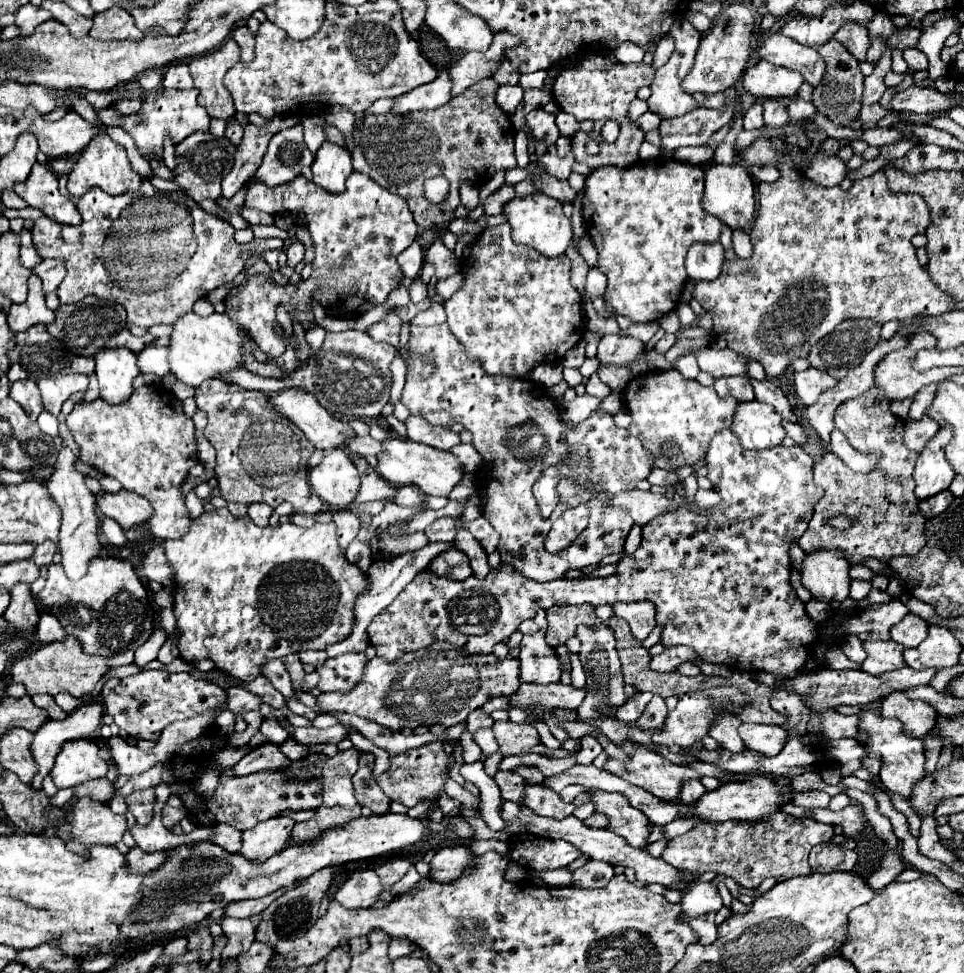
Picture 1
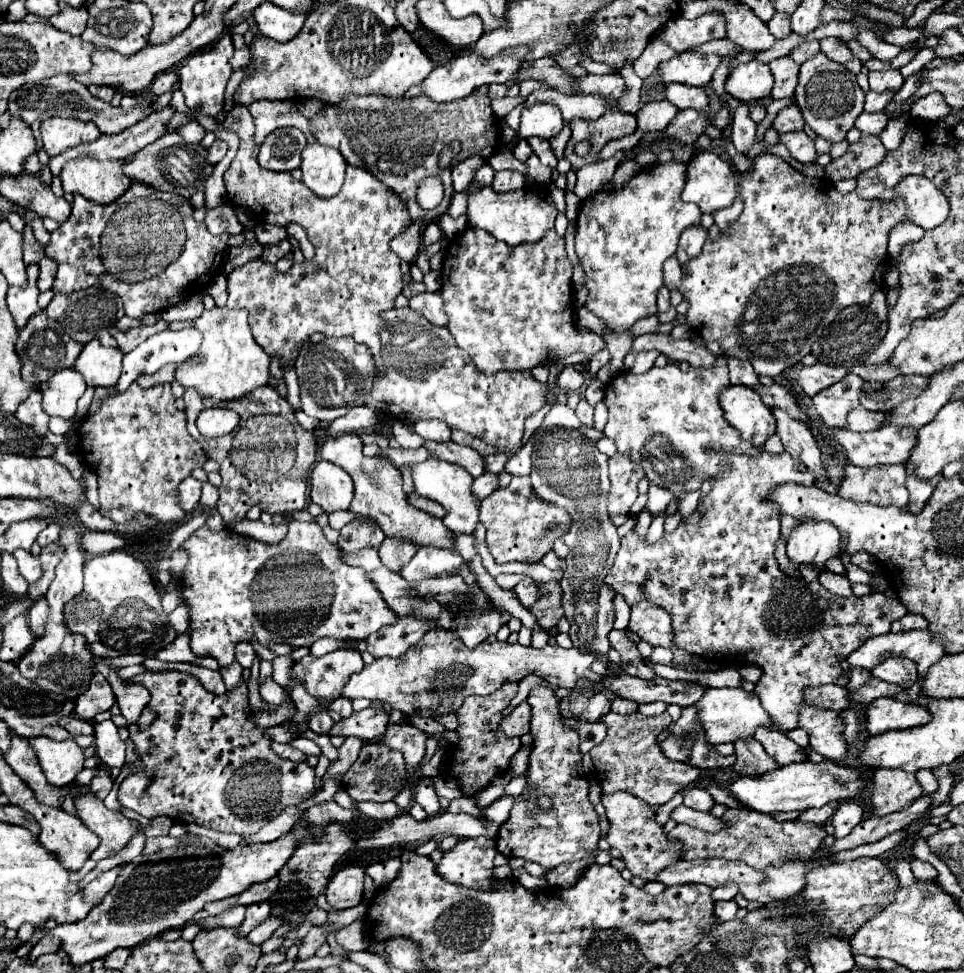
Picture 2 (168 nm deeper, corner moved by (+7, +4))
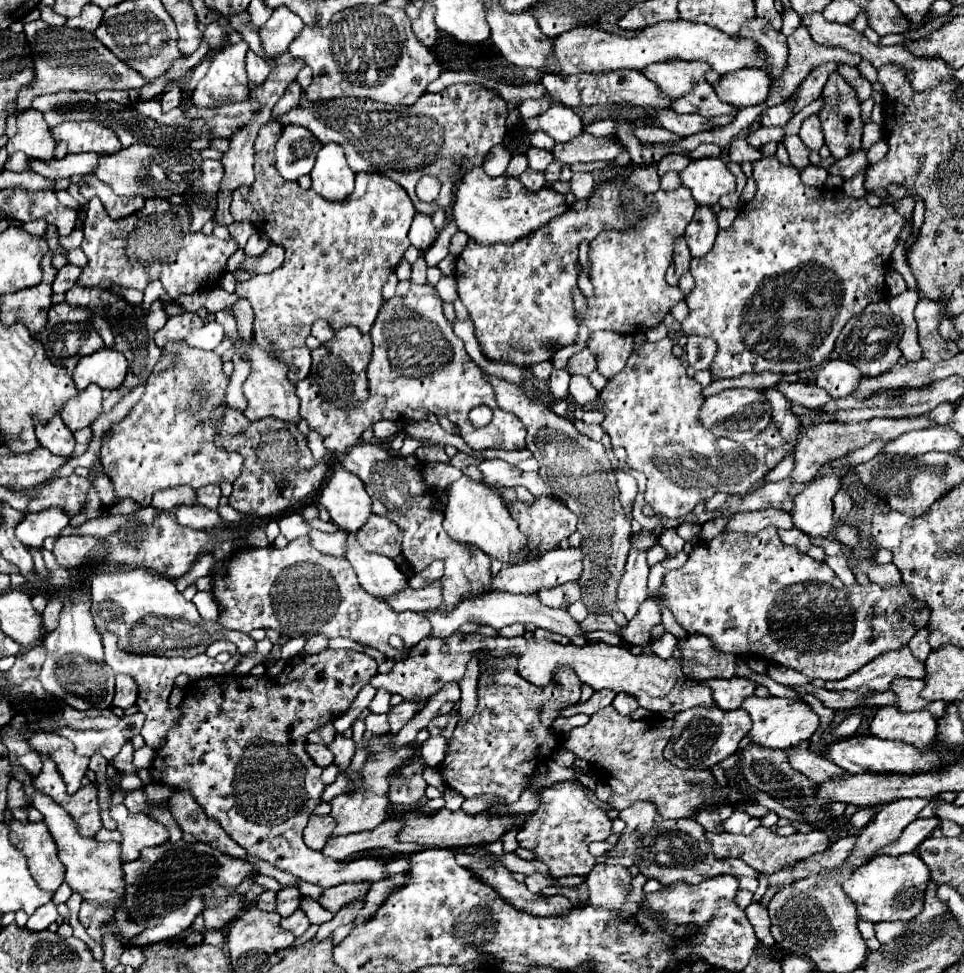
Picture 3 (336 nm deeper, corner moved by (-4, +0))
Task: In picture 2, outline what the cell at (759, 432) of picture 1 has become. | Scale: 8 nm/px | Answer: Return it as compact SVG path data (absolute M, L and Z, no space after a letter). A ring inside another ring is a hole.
M728 386L720 392L720 406L726 422L740 432L744 440L752 440L758 448L776 434L772 410L748 386Z

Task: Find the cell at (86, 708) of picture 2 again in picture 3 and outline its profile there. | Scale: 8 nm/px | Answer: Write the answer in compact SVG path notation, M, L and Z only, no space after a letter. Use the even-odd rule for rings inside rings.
M117 676L117 686L115 686L115 698L113 698L113 706L117 708L131 708L135 706L137 700L137 684L135 680L131 680L131 676Z

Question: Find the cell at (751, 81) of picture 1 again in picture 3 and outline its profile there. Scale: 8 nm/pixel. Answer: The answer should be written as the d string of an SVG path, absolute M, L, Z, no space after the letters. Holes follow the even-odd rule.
M743 68L733 74L721 76L713 90L717 92L721 102L743 108L761 104L769 94L769 84L771 78L767 76L767 72L759 68Z

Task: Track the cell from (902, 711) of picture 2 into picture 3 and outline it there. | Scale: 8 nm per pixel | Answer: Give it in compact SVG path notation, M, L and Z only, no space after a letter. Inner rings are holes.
M881 706L869 724L869 732L883 740L899 740L899 742L911 744L915 748L927 748L927 744L935 744L935 740L937 740L937 720L925 710L905 714L895 706Z

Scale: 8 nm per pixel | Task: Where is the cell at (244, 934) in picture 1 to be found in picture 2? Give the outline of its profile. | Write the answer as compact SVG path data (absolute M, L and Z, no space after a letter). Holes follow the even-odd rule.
M258 902L246 908L246 918L244 922L236 928L236 932L240 932L240 936L248 936L262 920L266 920L270 916L270 904L268 902Z

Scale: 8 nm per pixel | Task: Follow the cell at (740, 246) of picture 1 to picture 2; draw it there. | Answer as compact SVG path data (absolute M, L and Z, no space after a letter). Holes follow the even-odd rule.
M738 196L730 208L724 208L724 210L714 214L714 222L716 222L716 226L720 228L722 234L730 234L730 226L736 222L736 218L740 214L742 214L742 200Z

